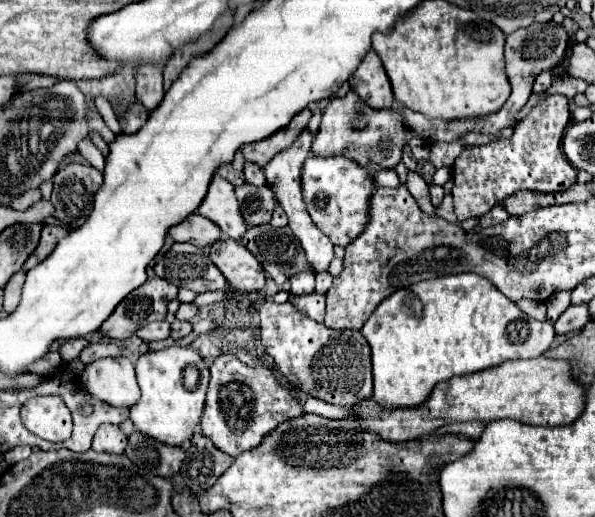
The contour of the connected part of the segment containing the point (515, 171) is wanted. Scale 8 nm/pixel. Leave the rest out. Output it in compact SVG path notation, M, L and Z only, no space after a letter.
M561 94L547 96L517 122L511 138L463 148L453 164L453 204L459 222L483 216L517 190L561 192L575 184L577 170L561 152L561 138L571 120L567 104L569 100Z

